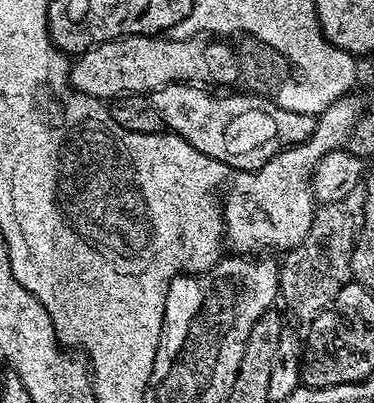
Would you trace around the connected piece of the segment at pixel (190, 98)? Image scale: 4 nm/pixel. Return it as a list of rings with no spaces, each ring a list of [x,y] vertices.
[[[177,82],[157,88],[150,98],[154,102],[154,110],[162,114],[162,122],[169,133],[180,136],[202,154],[221,160],[229,169],[235,170],[237,166],[244,164],[244,160],[252,160],[252,156],[256,156],[256,144],[248,148],[248,135],[252,132],[252,112],[243,103],[236,104],[232,96],[211,96],[200,88],[203,87],[192,82]]]

